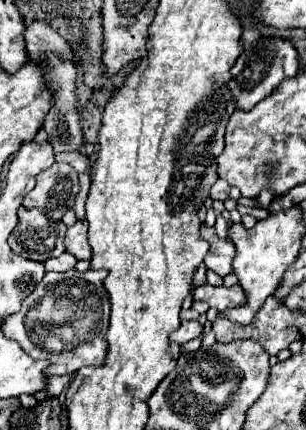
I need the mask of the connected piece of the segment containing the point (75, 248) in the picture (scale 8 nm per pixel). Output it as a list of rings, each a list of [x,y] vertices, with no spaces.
[[[77,220],[67,230],[65,248],[67,248],[67,252],[75,254],[79,260],[89,260],[91,258],[91,250],[89,250],[89,242],[87,242],[87,226],[85,226],[85,220]]]

